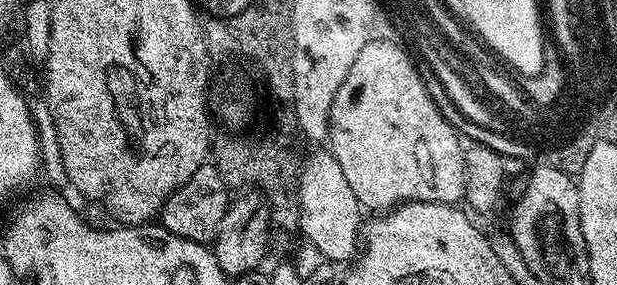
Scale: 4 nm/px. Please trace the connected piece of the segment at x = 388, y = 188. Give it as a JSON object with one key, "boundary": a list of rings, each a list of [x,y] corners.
{"boundary":[[[372,44],[372,47],[365,48],[361,52],[361,57],[357,60],[352,75],[343,78],[342,85],[334,94],[334,101],[330,106],[327,148],[333,153],[335,162],[339,162],[339,167],[343,169],[343,178],[347,178],[347,182],[351,185],[351,194],[355,194],[357,203],[361,205],[362,209],[369,211],[370,208],[370,213],[381,214],[386,210],[396,208],[399,204],[408,204],[411,200],[456,205],[465,195],[465,148],[463,143],[461,144],[460,138],[457,137],[456,130],[449,123],[446,116],[435,112],[433,105],[426,100],[425,92],[422,91],[417,76],[413,75],[413,69],[406,64],[405,56],[402,56],[396,48],[389,47],[389,44]]]}

